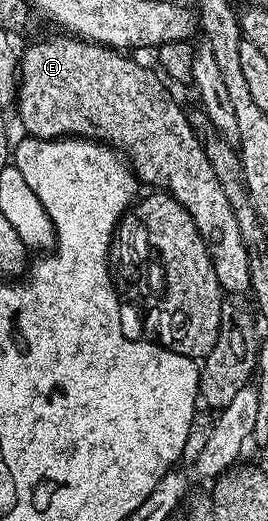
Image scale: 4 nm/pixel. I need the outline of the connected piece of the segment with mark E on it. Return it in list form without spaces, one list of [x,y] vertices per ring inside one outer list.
[[[74,35],[61,36],[65,37],[47,37],[22,50],[17,90],[17,110],[19,121],[23,124],[22,132],[46,141],[56,141],[59,137],[86,137],[110,145],[126,158],[131,172],[144,186],[151,185],[147,187],[170,193],[177,203],[181,203],[181,207],[189,211],[189,215],[193,215],[193,223],[207,244],[213,271],[217,271],[219,286],[231,295],[246,294],[251,287],[249,255],[237,227],[237,215],[233,215],[233,207],[229,199],[225,199],[225,187],[221,187],[221,179],[217,179],[213,163],[209,163],[204,142],[201,137],[199,141],[182,107],[163,86],[164,78],[154,68],[151,70],[138,65],[131,58],[134,56],[112,51],[106,45],[97,45]]]

